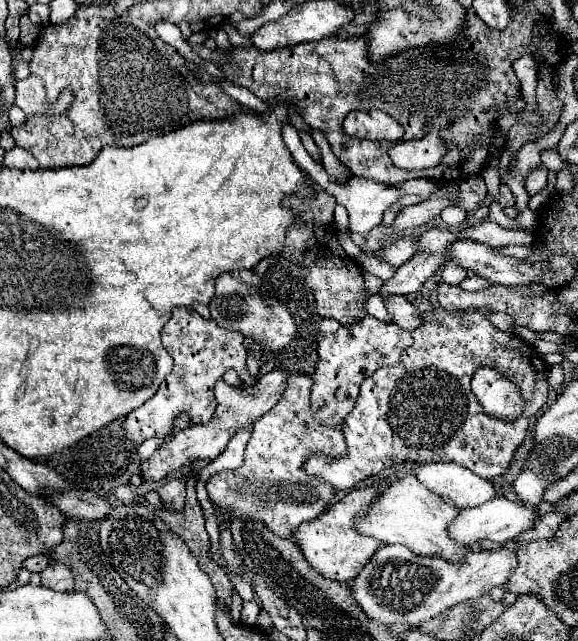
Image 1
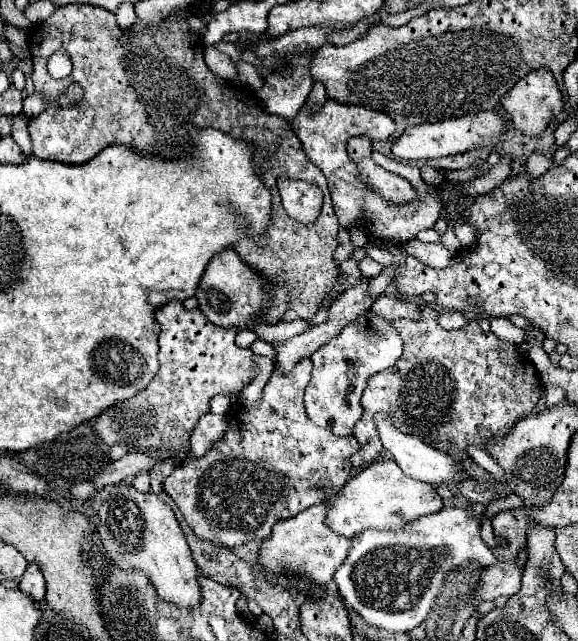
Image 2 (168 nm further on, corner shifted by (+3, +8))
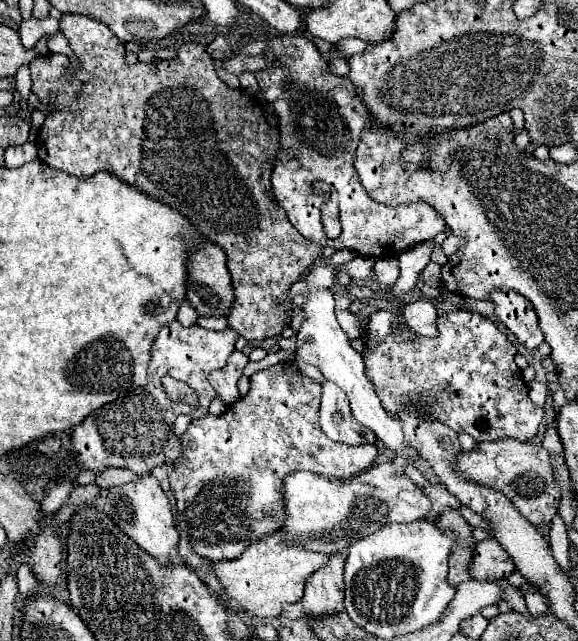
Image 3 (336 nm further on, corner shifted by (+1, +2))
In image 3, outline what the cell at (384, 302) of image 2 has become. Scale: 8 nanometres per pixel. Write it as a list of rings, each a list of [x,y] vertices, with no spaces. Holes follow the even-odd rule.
[[[416,300],[402,308],[404,322],[420,336],[436,336],[436,316],[436,304],[430,300]]]

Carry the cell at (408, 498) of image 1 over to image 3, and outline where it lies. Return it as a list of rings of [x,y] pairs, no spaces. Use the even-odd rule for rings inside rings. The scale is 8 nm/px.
[[[396,456],[388,464],[378,464],[348,480],[324,478],[310,472],[294,472],[284,478],[286,494],[286,540],[316,552],[336,554],[352,542],[376,532],[392,522],[416,522],[428,516],[432,502],[406,474],[406,460]]]

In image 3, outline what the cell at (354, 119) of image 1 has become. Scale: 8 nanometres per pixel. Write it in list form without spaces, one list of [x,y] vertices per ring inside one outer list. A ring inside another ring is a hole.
[[[280,36],[268,40],[268,52],[278,56],[278,60],[256,72],[256,80],[280,118],[278,130],[282,148],[274,164],[272,188],[292,226],[304,238],[310,238],[322,246],[330,246],[334,250],[348,248],[370,258],[398,256],[418,242],[434,240],[436,234],[444,232],[444,218],[430,204],[420,202],[388,208],[368,198],[352,162],[360,134],[372,116],[364,104],[360,104],[356,92],[352,92],[352,84],[348,84],[348,80],[328,74],[328,62],[318,56],[320,52],[316,46],[304,36]],[[294,158],[300,162],[298,170],[294,170]],[[316,180],[332,184],[338,192],[342,234],[336,240],[324,238],[322,224],[314,222],[314,214],[308,214],[308,196],[312,196],[312,182]]]

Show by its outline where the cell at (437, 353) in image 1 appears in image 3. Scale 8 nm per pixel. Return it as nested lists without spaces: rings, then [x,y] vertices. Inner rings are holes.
[[[470,310],[444,312],[436,320],[438,336],[424,338],[414,334],[412,338],[402,338],[398,332],[390,332],[376,348],[364,352],[366,376],[376,388],[376,394],[382,400],[382,406],[392,414],[402,414],[406,404],[420,416],[434,418],[458,434],[470,434],[476,442],[496,440],[504,436],[530,440],[536,436],[538,426],[544,418],[544,408],[536,406],[528,392],[528,384],[522,378],[520,368],[514,364],[512,346],[504,334],[492,322],[480,322],[480,314]]]

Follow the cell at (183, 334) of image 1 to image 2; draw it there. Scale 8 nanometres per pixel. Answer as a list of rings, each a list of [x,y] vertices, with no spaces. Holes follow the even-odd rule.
[[[168,302],[156,312],[156,320],[160,324],[158,337],[158,358],[160,358],[160,370],[154,376],[154,380],[136,394],[136,398],[130,398],[126,402],[118,402],[110,406],[106,412],[96,416],[92,420],[94,432],[108,444],[120,444],[126,446],[128,452],[134,450],[170,450],[166,460],[186,460],[190,456],[190,434],[194,424],[200,416],[210,412],[210,400],[216,394],[238,394],[250,380],[252,380],[252,358],[254,352],[250,348],[238,348],[234,344],[234,336],[238,334],[236,328],[222,328],[212,324],[198,308],[196,310],[184,310],[182,302]]]

